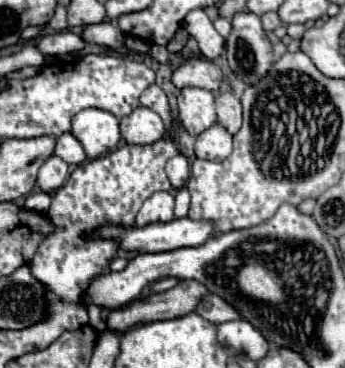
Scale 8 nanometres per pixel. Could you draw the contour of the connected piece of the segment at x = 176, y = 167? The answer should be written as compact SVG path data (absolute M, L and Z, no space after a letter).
M177 153L175 157L171 157L171 161L167 161L165 169L167 169L167 177L169 177L173 187L181 189L187 183L187 179L189 179L189 161L187 161L185 155Z

